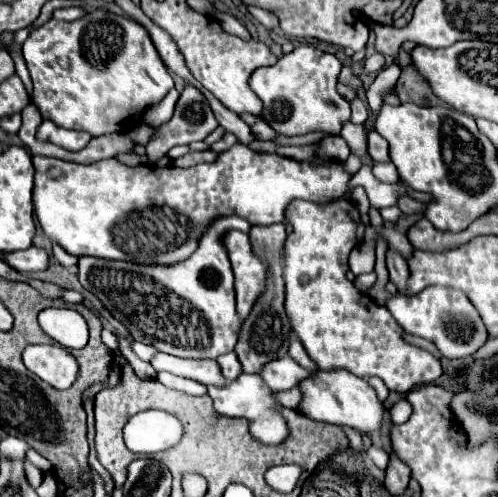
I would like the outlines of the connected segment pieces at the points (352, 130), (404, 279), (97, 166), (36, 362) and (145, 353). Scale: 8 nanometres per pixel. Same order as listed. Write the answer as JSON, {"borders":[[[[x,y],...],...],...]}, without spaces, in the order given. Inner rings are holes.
{"borders":[[[[346,122],[340,136],[346,140],[346,144],[350,146],[350,150],[362,160],[362,164],[370,164],[374,166],[374,160],[368,154],[368,140],[366,140],[366,130],[362,124],[352,124]]],[[[388,250],[386,264],[388,264],[388,272],[390,272],[390,282],[394,282],[396,288],[398,288],[398,292],[404,294],[406,288],[408,288],[408,276],[410,276],[406,260],[398,252]]],[[[236,144],[230,150],[222,152],[218,156],[216,162],[212,164],[198,164],[192,168],[154,168],[154,166],[126,166],[122,162],[118,162],[116,158],[108,158],[108,160],[98,160],[92,164],[74,164],[74,162],[64,162],[58,158],[46,158],[46,156],[34,156],[34,168],[36,168],[36,180],[34,180],[34,212],[36,218],[44,230],[44,234],[58,246],[62,246],[68,254],[74,256],[98,256],[98,258],[112,258],[112,260],[130,260],[130,262],[140,262],[140,264],[174,264],[180,260],[186,260],[198,246],[198,238],[202,236],[202,232],[206,230],[206,226],[224,214],[238,214],[242,218],[246,218],[250,224],[258,224],[258,226],[270,226],[274,222],[284,222],[284,210],[288,206],[290,200],[294,198],[302,198],[302,200],[310,200],[310,202],[318,202],[318,204],[326,204],[330,200],[340,198],[346,190],[348,190],[348,180],[350,174],[344,172],[340,162],[330,162],[326,166],[310,166],[306,162],[296,162],[290,158],[284,158],[280,154],[260,154],[250,150],[244,144]]],[[[30,344],[22,360],[30,372],[40,376],[44,382],[52,384],[54,388],[70,388],[76,380],[78,363],[70,356],[70,352],[58,344]]],[[[132,342],[132,350],[138,354],[138,358],[142,358],[144,362],[150,362],[152,354],[156,354],[158,350],[154,346],[148,346],[148,344],[140,344],[140,342]]]]}

